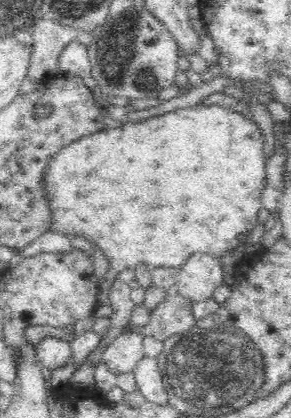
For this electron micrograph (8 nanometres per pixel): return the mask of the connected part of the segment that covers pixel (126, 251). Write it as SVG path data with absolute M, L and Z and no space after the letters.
M219 106L193 107L167 112L163 116L155 116L137 123L127 123L120 128L107 128L87 136L81 136L69 144L62 144L47 161L45 172L41 175L41 191L47 204L49 218L46 230L62 234L63 236L79 236L87 240L93 248L97 248L103 258L107 260L107 280L115 280L123 270L135 270L137 266L145 268L180 267L189 254L193 252L209 252L219 256L235 248L237 244L243 246L247 239L247 232L257 223L257 212L261 205L261 188L265 182L265 154L263 153L263 137L261 130L255 123L243 119L238 113Z

